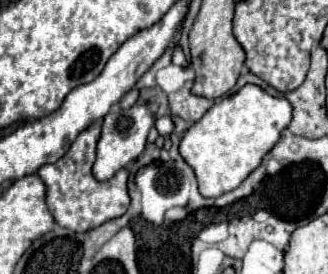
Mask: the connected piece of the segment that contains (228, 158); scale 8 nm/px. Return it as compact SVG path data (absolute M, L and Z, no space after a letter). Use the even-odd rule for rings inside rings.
M246 84L214 104L202 120L190 126L180 142L180 154L196 172L202 196L222 196L240 186L262 158L278 144L282 130L292 120L292 104L282 96L270 96L256 84Z

